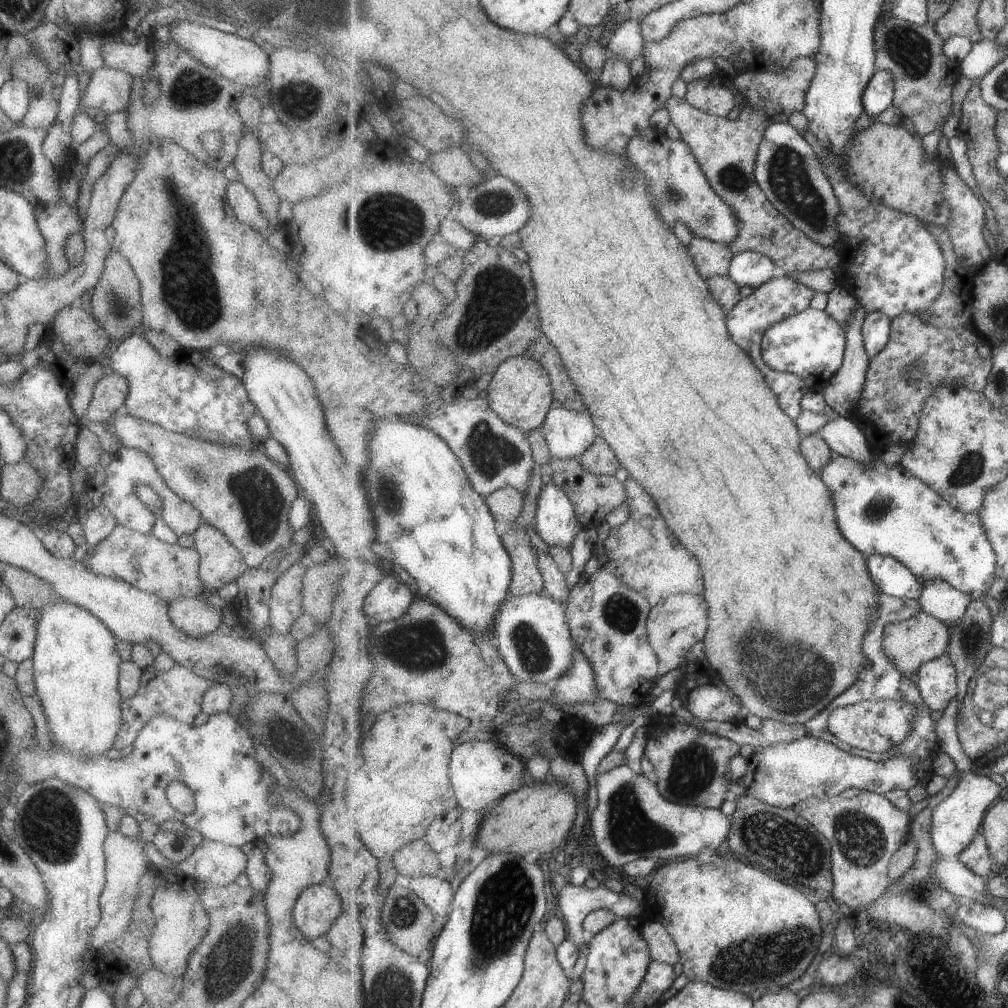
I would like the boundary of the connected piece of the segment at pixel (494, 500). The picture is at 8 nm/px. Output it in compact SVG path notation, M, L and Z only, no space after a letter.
M513 487L500 488L485 498L491 512L494 513L496 522L502 529L517 520L523 512L525 493L515 490Z

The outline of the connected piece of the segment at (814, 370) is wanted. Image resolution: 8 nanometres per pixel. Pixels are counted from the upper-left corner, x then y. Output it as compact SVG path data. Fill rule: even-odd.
M808 308L801 314L786 318L781 324L776 324L763 337L763 358L766 364L779 372L796 374L805 380L807 386L822 386L828 384L844 363L846 354L847 331L841 322L829 316L826 310Z

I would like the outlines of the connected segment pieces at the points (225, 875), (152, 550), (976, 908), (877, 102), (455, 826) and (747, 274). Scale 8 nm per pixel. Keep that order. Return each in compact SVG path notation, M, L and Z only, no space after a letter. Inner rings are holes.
M201 839L185 860L175 863L175 870L188 880L225 886L235 883L246 866L247 858L240 847Z
M116 524L107 538L85 550L80 561L89 572L97 576L119 578L137 590L167 602L179 596L199 597L204 594L198 576L199 556L194 548L181 547L176 542L167 544L157 540L151 533L141 534Z
M963 901L956 915L967 926L983 934L998 935L1007 928L1006 914L992 906L977 901Z
M877 71L863 94L865 112L871 116L878 116L894 104L895 93L896 86L892 71Z
M459 805L443 816L439 816L429 830L427 830L424 839L428 842L435 852L441 852L445 848L455 846L462 839L462 814L464 809Z
M746 250L734 256L730 266L731 278L740 287L759 288L779 273L775 261L770 256L752 250Z

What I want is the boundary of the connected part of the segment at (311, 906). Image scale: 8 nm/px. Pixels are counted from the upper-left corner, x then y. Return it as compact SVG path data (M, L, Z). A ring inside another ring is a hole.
M325 882L311 884L299 892L292 908L292 918L297 930L307 940L322 944L327 930L343 911L337 892Z

